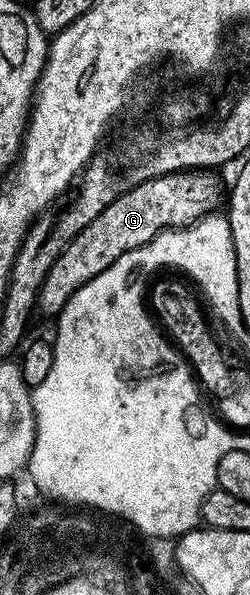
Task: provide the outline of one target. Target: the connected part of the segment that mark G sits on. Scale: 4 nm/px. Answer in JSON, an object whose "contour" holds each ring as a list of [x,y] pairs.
{"contour":[[[216,170],[176,171],[163,177],[155,177],[135,185],[130,191],[123,191],[87,229],[83,229],[63,249],[63,253],[51,265],[47,277],[37,294],[38,312],[56,317],[67,305],[67,301],[87,281],[97,279],[123,253],[147,245],[161,231],[184,229],[193,226],[205,216],[214,214],[222,206],[221,179]]]}

